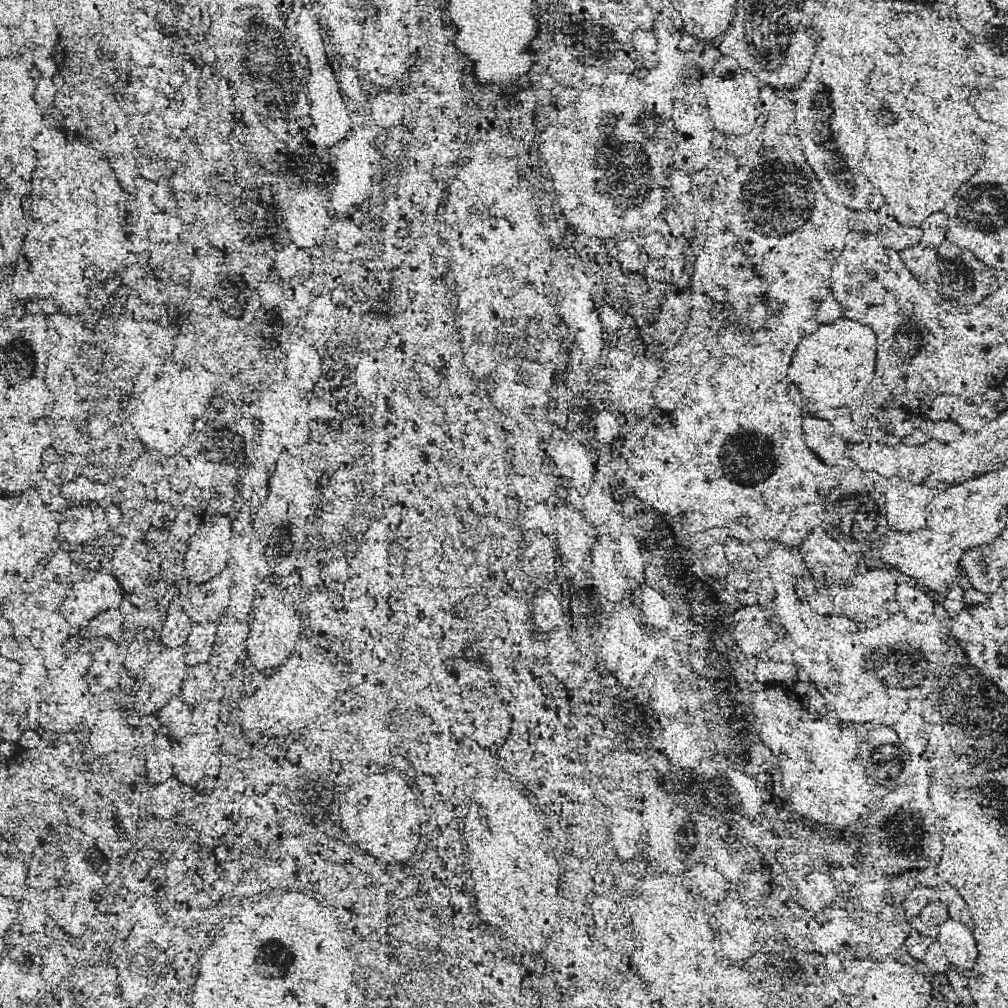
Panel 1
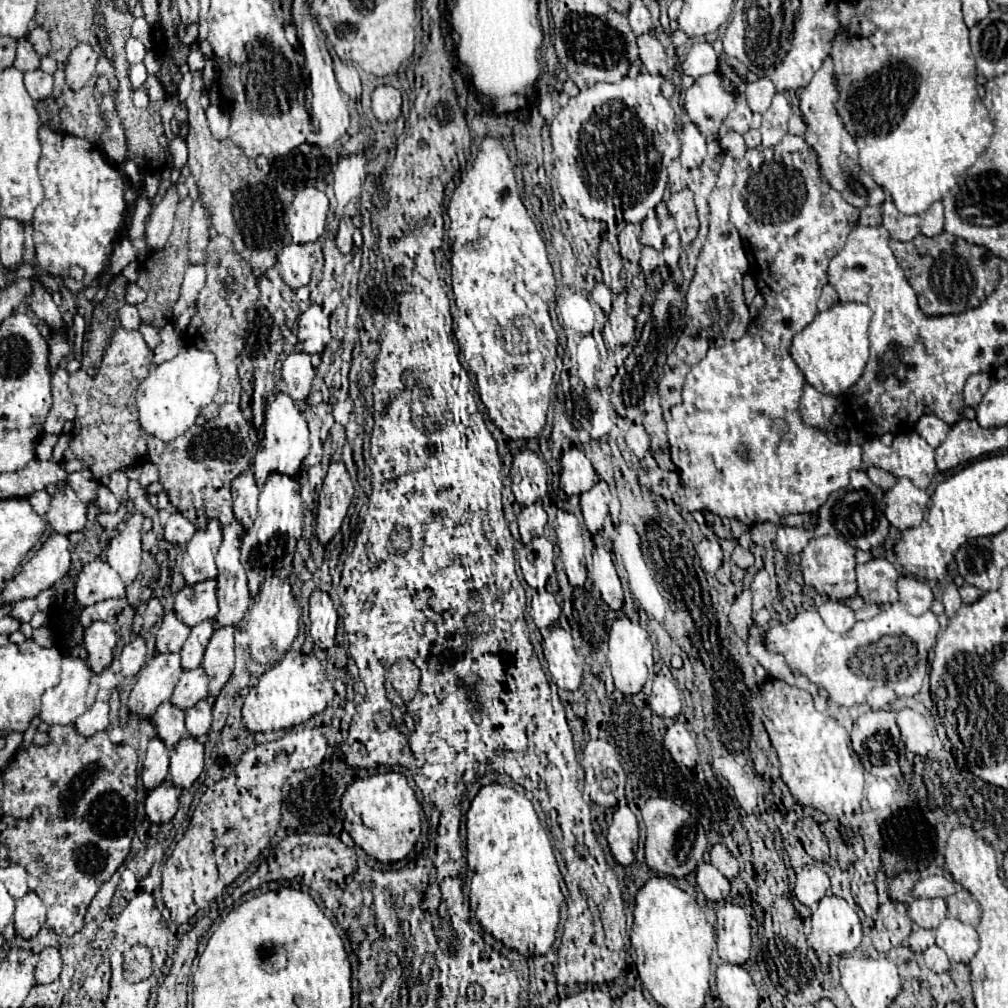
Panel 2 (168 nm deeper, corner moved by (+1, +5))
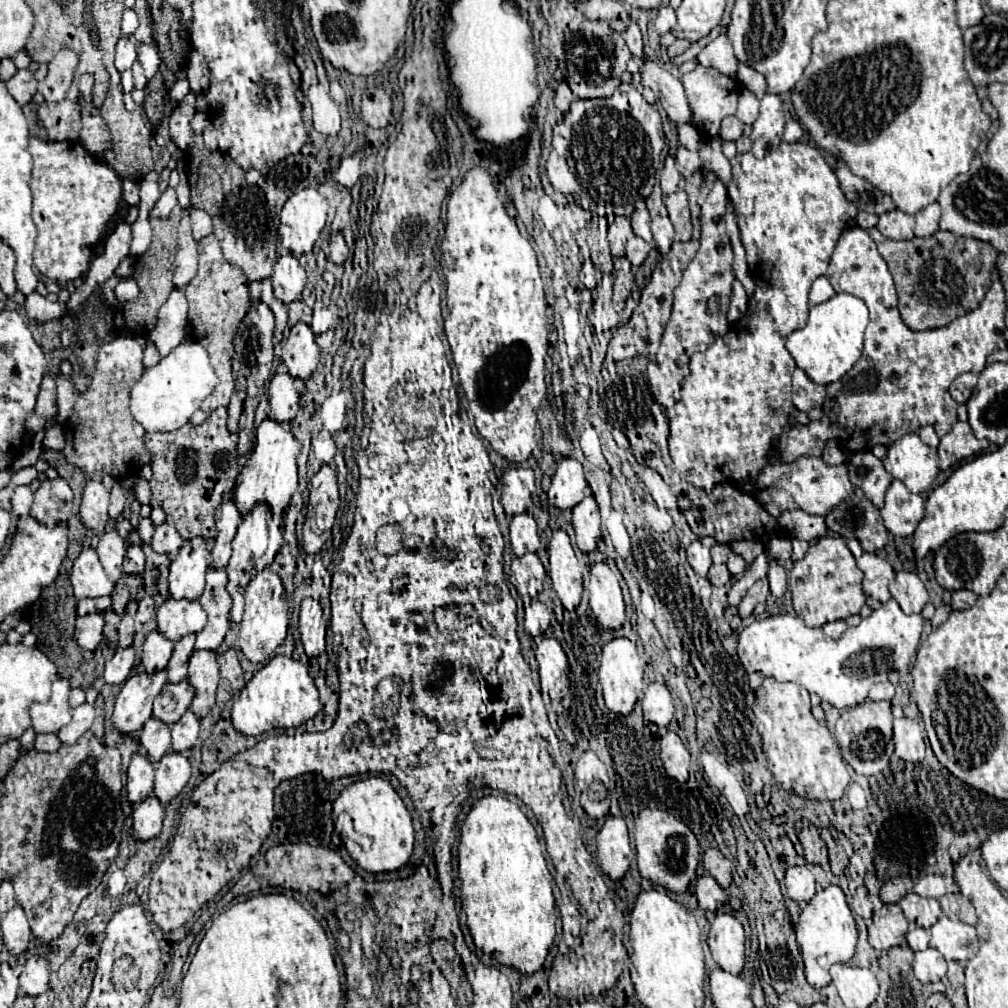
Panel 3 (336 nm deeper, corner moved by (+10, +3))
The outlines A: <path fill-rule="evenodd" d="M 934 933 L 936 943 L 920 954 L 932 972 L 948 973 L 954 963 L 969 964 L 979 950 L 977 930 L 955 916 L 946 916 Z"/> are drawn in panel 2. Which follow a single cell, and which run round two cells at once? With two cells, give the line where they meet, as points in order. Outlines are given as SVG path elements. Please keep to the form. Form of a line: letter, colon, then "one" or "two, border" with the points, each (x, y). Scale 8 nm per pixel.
A: two, border (936, 942), (946, 953), (952, 964)

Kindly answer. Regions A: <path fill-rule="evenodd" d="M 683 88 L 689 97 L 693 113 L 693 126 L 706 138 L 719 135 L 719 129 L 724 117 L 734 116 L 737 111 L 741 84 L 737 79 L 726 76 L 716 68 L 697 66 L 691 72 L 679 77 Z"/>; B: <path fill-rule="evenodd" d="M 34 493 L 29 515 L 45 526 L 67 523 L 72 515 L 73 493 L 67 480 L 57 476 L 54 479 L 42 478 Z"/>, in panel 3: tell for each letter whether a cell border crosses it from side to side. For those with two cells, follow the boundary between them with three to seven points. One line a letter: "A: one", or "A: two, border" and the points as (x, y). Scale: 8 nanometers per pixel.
A: one
B: one

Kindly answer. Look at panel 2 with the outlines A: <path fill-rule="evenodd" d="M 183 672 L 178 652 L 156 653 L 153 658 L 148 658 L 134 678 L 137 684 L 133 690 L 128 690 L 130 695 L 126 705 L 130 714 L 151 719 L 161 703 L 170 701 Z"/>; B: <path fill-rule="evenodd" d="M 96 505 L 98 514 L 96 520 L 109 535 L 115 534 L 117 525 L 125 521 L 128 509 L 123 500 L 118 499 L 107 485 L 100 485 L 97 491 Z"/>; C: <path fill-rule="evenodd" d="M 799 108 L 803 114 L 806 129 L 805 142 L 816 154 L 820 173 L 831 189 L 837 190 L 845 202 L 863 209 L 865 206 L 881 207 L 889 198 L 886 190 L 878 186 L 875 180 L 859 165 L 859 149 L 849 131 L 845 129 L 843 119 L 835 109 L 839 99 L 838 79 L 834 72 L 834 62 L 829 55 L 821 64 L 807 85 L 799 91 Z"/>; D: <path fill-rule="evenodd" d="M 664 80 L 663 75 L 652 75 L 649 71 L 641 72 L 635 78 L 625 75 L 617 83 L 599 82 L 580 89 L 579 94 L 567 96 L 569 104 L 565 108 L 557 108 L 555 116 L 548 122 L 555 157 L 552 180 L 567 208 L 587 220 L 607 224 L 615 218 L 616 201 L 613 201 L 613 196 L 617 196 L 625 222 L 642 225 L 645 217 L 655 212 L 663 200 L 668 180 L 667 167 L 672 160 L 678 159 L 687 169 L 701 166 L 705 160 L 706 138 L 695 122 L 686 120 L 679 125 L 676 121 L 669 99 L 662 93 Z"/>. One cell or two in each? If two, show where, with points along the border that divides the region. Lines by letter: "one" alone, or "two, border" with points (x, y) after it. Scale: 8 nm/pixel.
A: one
B: two, border (123, 502), (113, 512), (99, 511)
C: one
D: two, border (680, 125), (677, 133), (679, 143), (678, 158)

